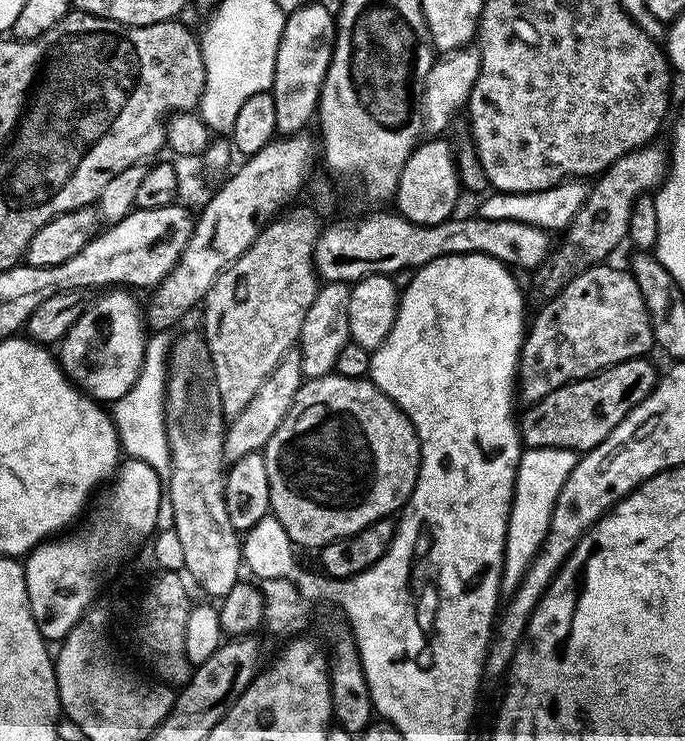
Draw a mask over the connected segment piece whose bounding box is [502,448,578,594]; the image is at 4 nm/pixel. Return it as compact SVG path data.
M530 448L521 451L504 547L502 588L505 593L511 594L519 586L530 562L544 545L546 530L550 526L550 514L554 514L554 502L558 502L558 494L566 478L570 478L570 470L574 470L577 459L577 453L570 448Z

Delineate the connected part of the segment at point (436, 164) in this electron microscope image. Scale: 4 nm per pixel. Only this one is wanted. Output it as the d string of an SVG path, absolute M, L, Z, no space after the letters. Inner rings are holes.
M428 138L417 143L416 150L410 154L406 166L402 166L394 197L394 208L410 222L434 226L443 220L453 219L455 212L452 211L460 200L462 185L457 168L457 153L446 141L444 138Z

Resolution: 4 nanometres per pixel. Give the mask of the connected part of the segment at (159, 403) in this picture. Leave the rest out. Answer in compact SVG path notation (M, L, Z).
M157 331L156 341L147 345L144 365L130 390L111 405L112 420L118 430L120 447L125 457L146 462L162 478L172 475L172 455L164 421L164 402L168 391L168 357L170 339L167 331Z

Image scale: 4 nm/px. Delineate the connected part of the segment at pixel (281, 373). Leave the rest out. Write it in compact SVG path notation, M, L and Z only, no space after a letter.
M293 350L285 354L282 362L274 366L270 378L262 382L258 394L246 402L246 410L238 414L238 418L228 420L224 430L224 459L231 462L238 458L246 458L246 454L251 452L263 452L265 446L274 438L274 430L282 426L282 418L290 410L294 398L298 394L300 385L304 383L306 377L302 370L302 358L299 351Z

